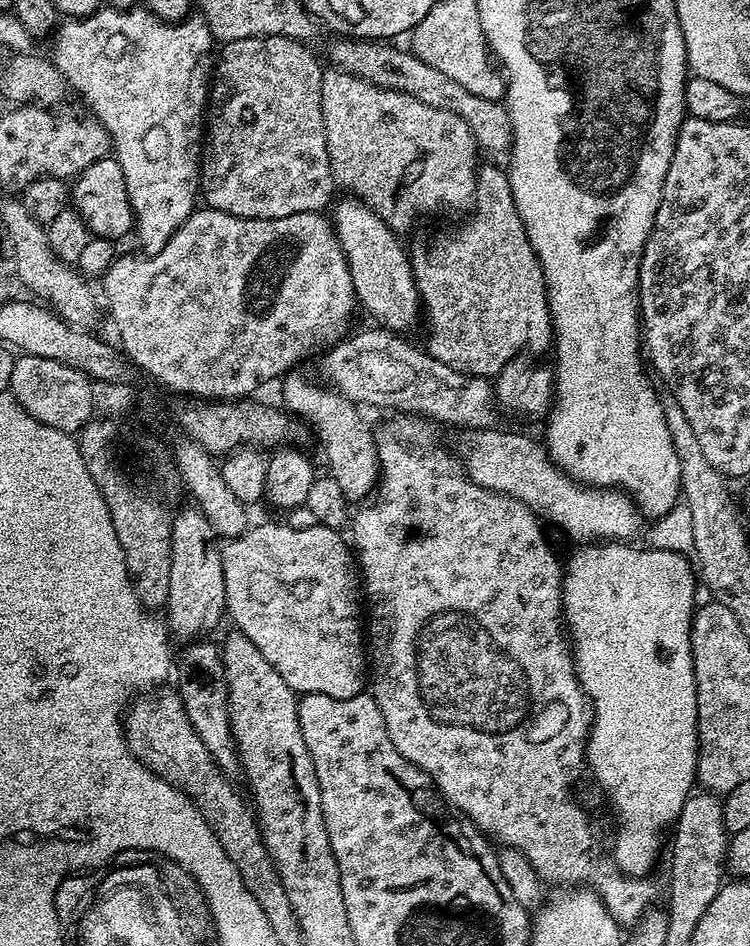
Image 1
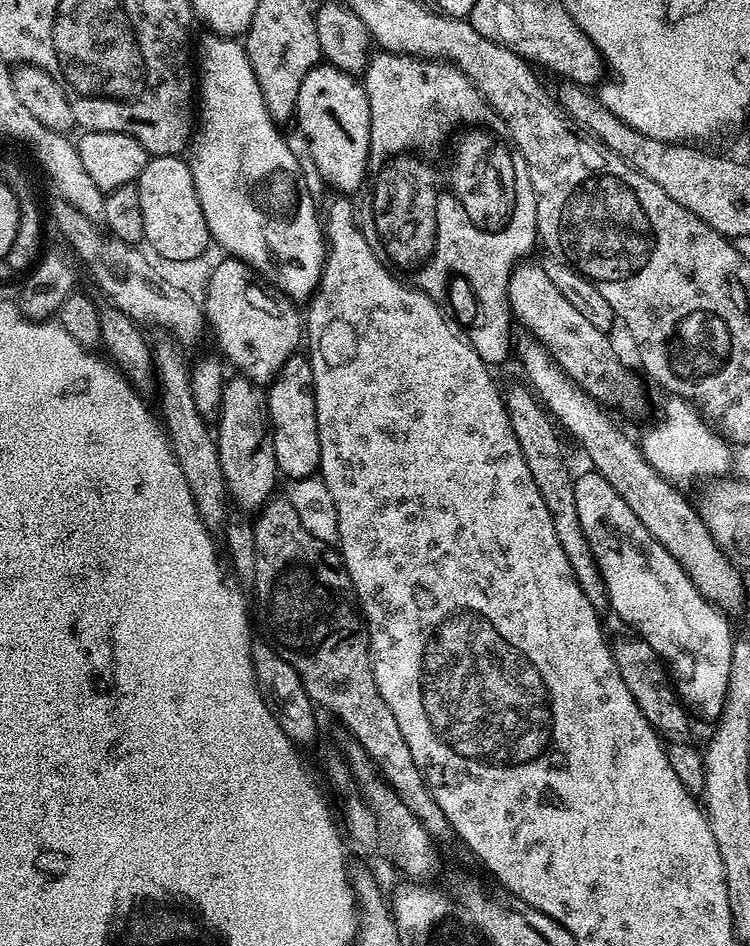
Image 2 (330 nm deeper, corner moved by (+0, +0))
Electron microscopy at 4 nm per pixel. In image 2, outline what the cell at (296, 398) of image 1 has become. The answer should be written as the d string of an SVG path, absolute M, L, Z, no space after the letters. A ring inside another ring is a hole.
M204 34L200 40L198 127L190 141L191 152L194 190L198 190L209 237L215 243L217 240L229 257L245 260L267 283L279 288L293 302L307 301L320 285L324 269L326 233L322 216L316 213L317 201L300 183L298 162L294 162L294 154L290 154L285 133L266 110L258 78L254 78L250 58L239 39Z

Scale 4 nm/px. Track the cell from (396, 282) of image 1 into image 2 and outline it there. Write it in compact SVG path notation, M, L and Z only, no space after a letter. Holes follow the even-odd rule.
M321 62L311 68L302 78L302 86L298 90L298 102L294 113L298 131L310 142L310 154L314 154L314 163L318 165L318 174L322 174L325 185L329 189L337 188L337 193L352 194L364 184L364 175L370 172L370 102L364 93L364 85L357 77L338 70L327 62Z

